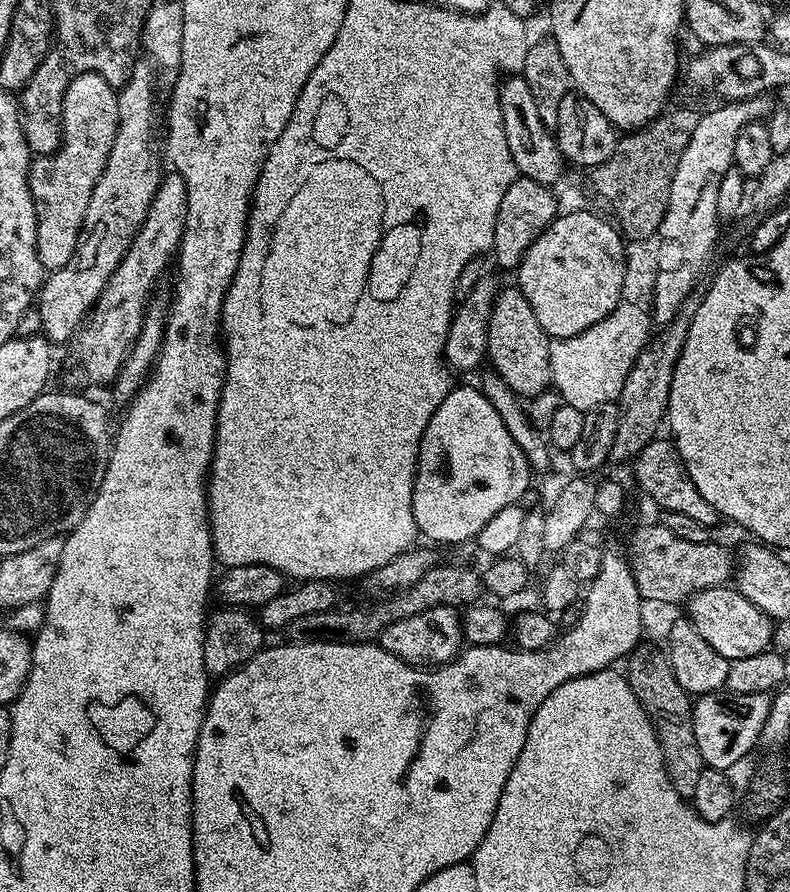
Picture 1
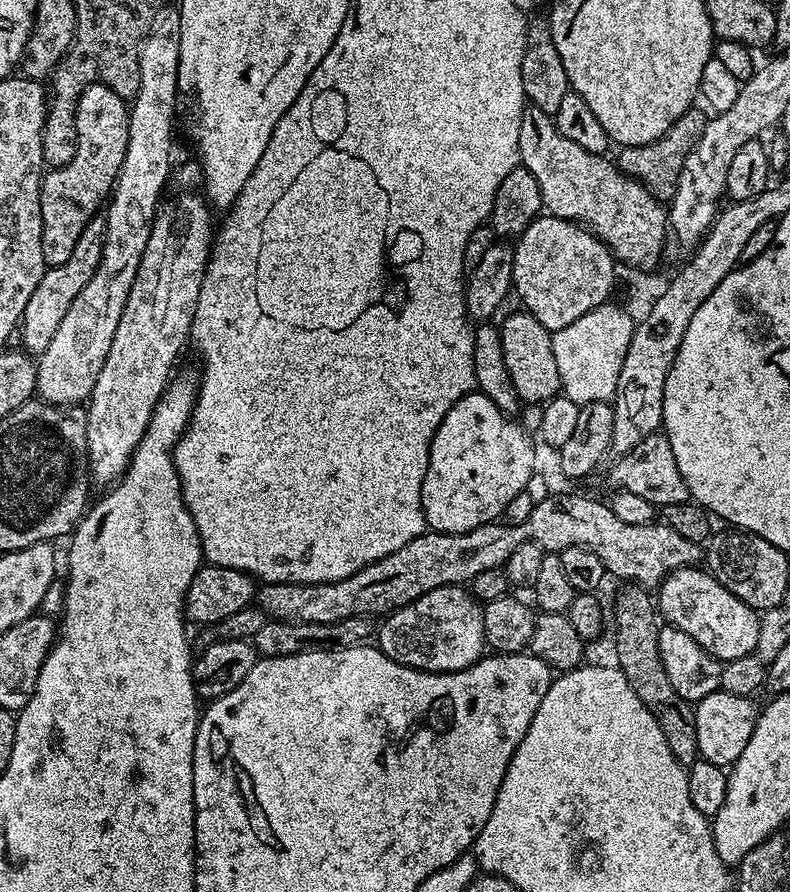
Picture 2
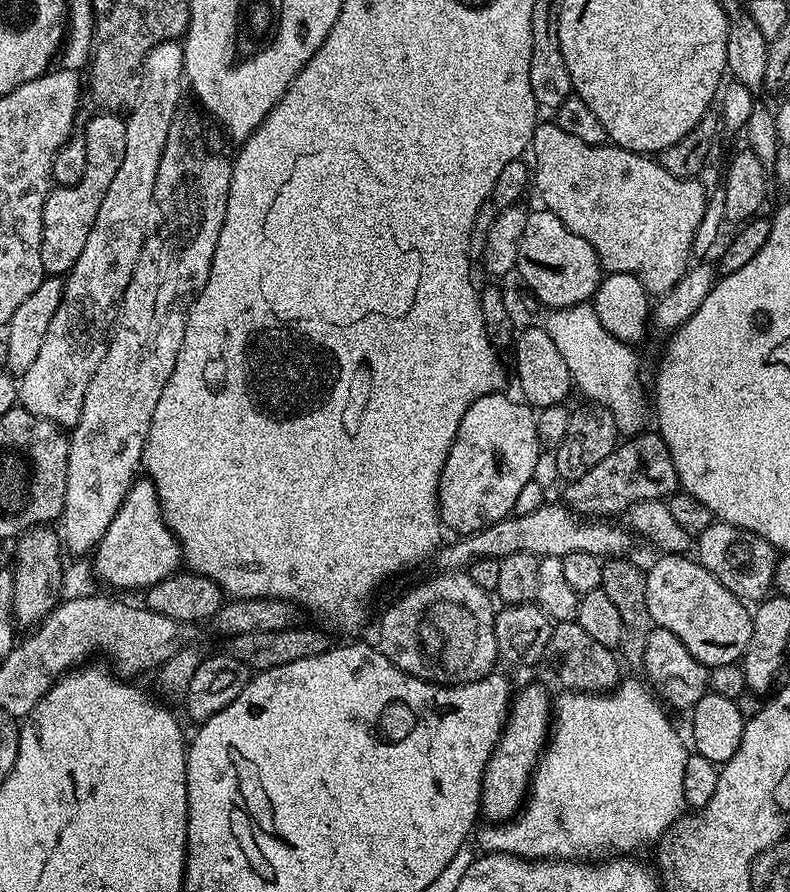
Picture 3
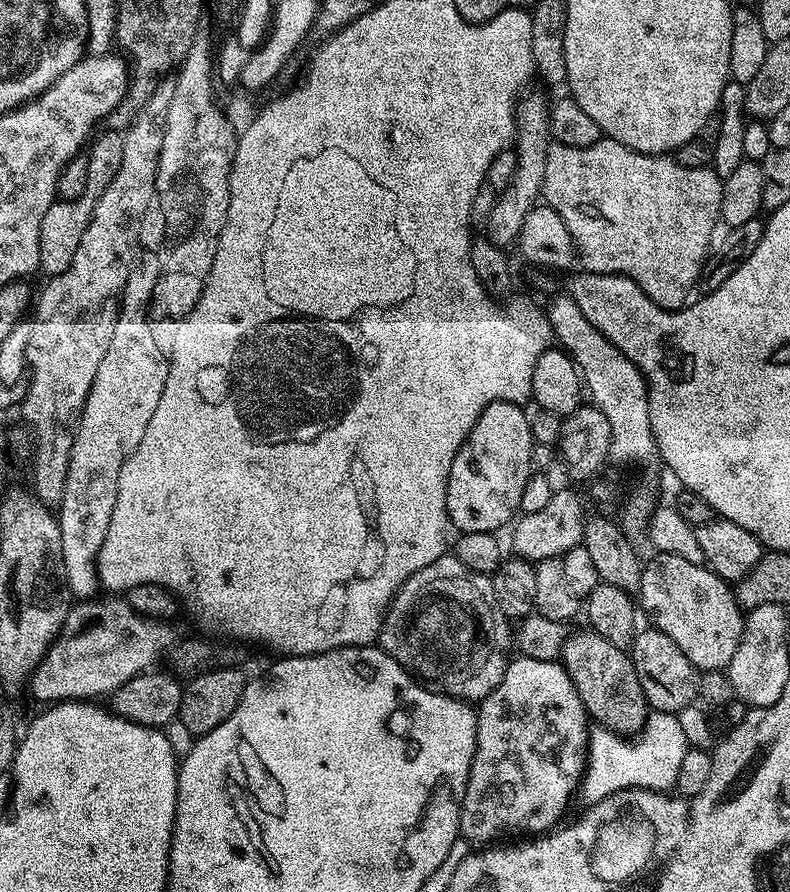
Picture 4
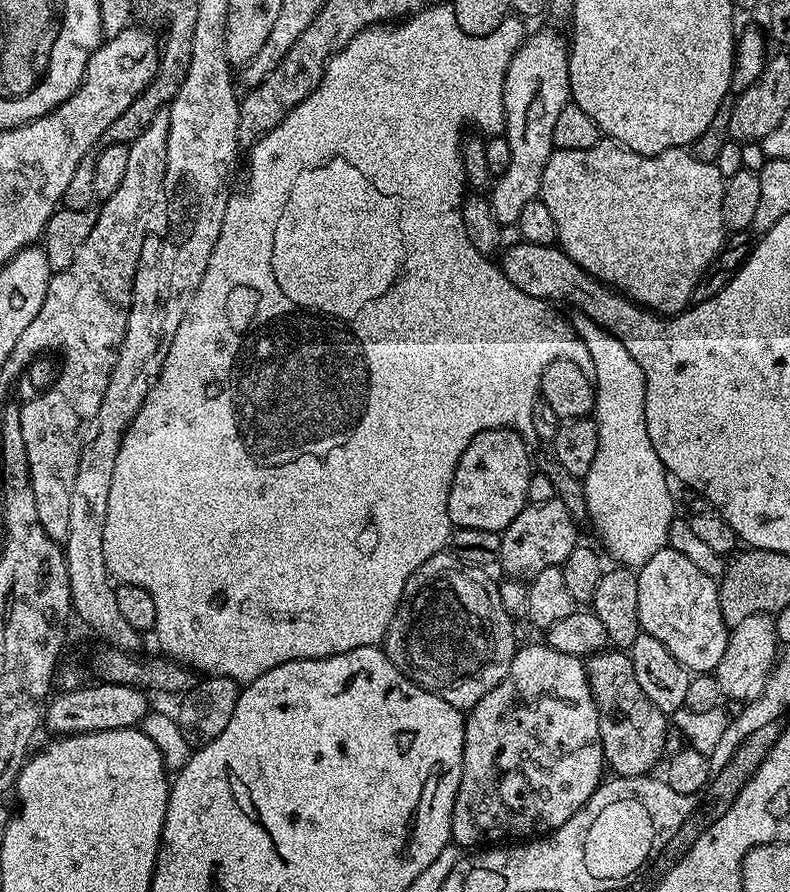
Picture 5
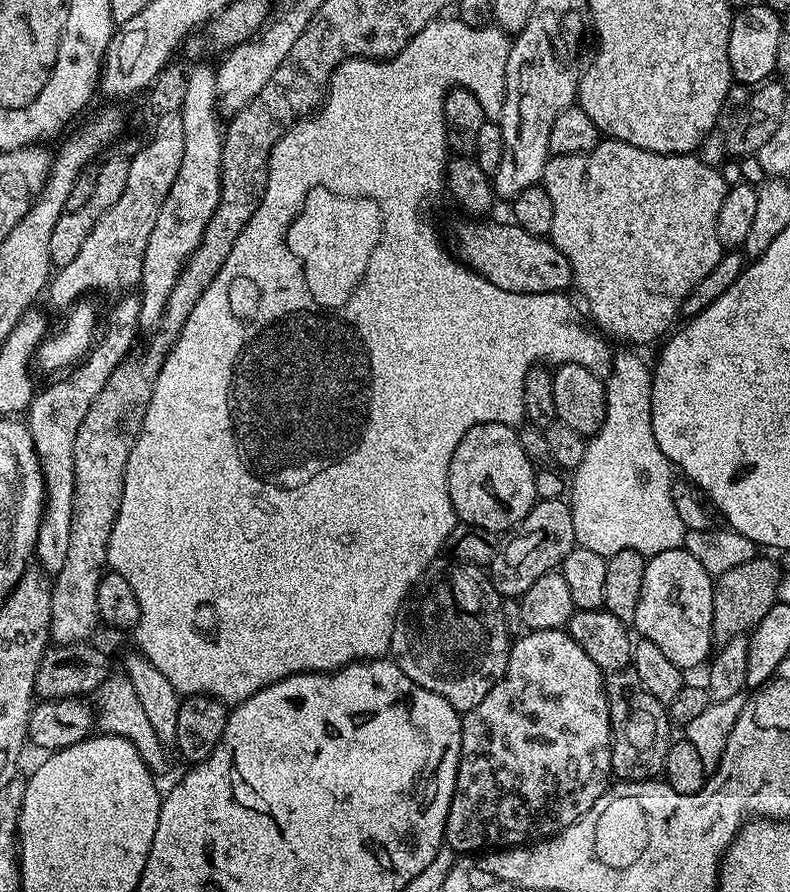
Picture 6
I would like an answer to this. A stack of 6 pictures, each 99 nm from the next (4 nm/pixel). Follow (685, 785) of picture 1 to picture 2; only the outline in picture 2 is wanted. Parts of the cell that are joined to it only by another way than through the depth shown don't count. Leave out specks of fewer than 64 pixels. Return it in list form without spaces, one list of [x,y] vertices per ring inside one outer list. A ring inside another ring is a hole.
[[[631,582],[625,583],[624,588],[616,596],[616,660],[621,674],[634,686],[634,694],[642,698],[646,710],[654,714],[658,726],[662,726],[662,735],[666,738],[666,746],[674,754],[674,758],[682,765],[690,765],[700,756],[698,746],[698,730],[696,729],[696,709],[689,701],[683,700],[674,690],[674,685],[670,682],[670,677],[666,675],[666,666],[662,666],[662,654],[658,654],[658,634],[662,627],[661,617],[658,615],[657,605],[650,597],[649,589],[640,587],[639,584]]]

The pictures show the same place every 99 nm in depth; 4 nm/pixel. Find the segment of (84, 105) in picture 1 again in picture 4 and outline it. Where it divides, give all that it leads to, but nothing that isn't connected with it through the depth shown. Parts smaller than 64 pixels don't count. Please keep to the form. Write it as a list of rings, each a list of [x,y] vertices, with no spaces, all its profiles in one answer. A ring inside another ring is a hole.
[[[116,130],[102,132],[91,141],[86,152],[90,162],[86,194],[82,194],[82,198],[77,200],[57,199],[56,203],[50,206],[50,210],[46,210],[46,218],[42,218],[39,271],[45,272],[45,277],[51,278],[62,274],[70,266],[70,262],[74,262],[74,254],[77,253],[78,246],[82,246],[82,234],[86,234],[86,226],[90,226],[90,218],[94,214],[98,198],[102,198],[106,186],[114,182],[114,174],[118,174],[118,170],[122,167],[123,135]]]

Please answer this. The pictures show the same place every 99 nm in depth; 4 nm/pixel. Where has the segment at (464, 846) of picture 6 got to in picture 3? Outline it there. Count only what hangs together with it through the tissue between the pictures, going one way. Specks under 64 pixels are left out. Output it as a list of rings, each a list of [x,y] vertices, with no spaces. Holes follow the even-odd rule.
[[[528,684],[524,693],[515,697],[508,709],[508,721],[500,735],[500,741],[488,759],[484,771],[484,789],[480,795],[480,810],[488,822],[507,822],[521,811],[532,783],[536,763],[548,743],[550,725],[554,720],[554,700],[540,684]]]

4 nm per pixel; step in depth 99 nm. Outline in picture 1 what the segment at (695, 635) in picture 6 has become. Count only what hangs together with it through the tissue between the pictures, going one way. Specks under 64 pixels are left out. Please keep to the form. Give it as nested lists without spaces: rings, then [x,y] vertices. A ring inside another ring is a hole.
[[[721,586],[696,592],[686,607],[686,618],[694,630],[698,630],[698,634],[702,634],[702,638],[706,638],[706,642],[710,642],[710,646],[714,646],[714,650],[728,661],[762,654],[770,648],[774,622],[735,587]]]

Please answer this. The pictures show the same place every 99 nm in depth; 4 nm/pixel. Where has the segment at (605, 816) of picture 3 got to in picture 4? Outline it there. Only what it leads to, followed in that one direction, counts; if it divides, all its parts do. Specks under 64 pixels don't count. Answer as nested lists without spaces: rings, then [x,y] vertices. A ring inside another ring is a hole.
[[[649,711],[644,727],[631,738],[603,726],[593,727],[588,737],[586,767],[578,785],[579,799],[581,796],[589,806],[627,788],[667,793],[676,787],[678,769],[689,747],[686,734],[682,734],[679,715],[671,712]]]

